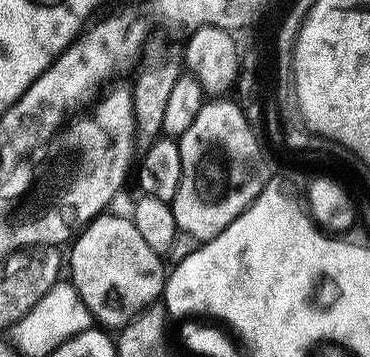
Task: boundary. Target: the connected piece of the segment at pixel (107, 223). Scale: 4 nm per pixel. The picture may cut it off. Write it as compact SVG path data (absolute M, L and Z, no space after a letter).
M104 213L92 219L70 244L70 282L74 283L81 301L91 310L92 320L104 328L122 329L136 319L150 303L162 296L165 267L160 252L149 249L130 218Z

